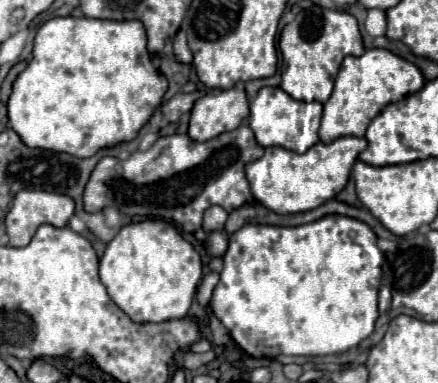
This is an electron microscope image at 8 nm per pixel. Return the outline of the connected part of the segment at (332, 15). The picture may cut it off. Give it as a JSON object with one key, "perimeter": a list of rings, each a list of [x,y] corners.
{"perimeter":[[[312,7],[310,11],[298,13],[296,19],[282,29],[278,45],[283,61],[280,88],[294,99],[320,103],[328,101],[342,59],[348,55],[358,57],[364,53],[356,17],[324,7]]]}

